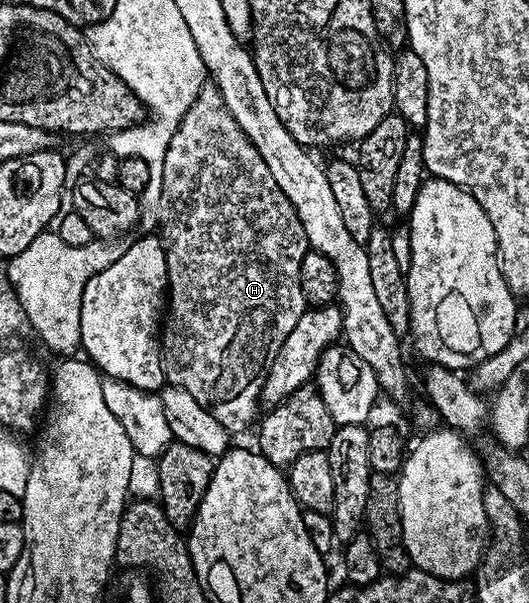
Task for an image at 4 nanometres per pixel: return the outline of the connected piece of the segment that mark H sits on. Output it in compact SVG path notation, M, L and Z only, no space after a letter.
M208 82L196 95L196 101L186 110L186 114L180 120L179 126L171 133L172 137L166 140L166 158L159 165L158 179L162 186L161 216L158 227L158 235L164 244L166 254L166 266L168 267L168 286L166 289L166 319L162 324L162 359L164 361L164 379L173 388L186 390L198 406L213 416L214 419L226 429L229 434L244 432L257 419L256 408L260 404L260 391L264 385L264 379L268 373L268 367L272 365L274 354L286 342L286 334L294 330L298 318L306 311L302 286L300 285L300 271L302 270L302 258L310 251L308 239L302 230L302 222L290 206L290 198L278 190L278 182L274 182L274 174L270 174L270 166L262 162L262 154L252 145L243 130L234 122L230 110L226 110L222 94L216 89L215 84Z

